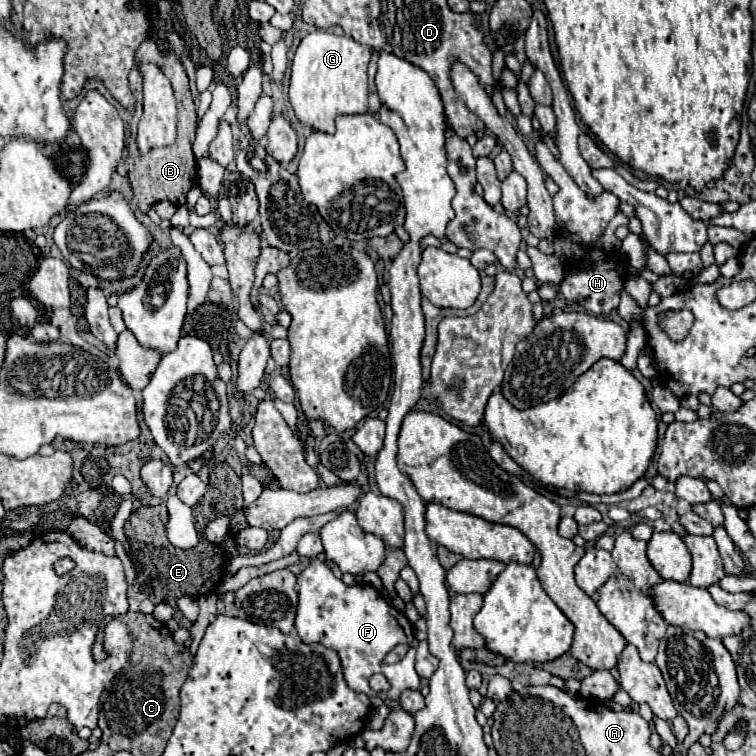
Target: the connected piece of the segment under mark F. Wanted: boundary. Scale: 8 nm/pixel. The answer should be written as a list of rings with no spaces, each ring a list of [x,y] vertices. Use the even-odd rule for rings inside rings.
[[[315,559],[299,575],[299,605],[295,617],[295,629],[303,643],[323,643],[339,653],[345,681],[353,691],[375,697],[375,691],[369,687],[369,679],[375,673],[383,673],[391,683],[391,689],[383,695],[385,699],[399,699],[405,689],[419,689],[419,675],[415,671],[415,647],[413,647],[413,625],[409,619],[387,605],[381,593],[367,583],[345,585],[337,579],[331,569]],[[399,643],[409,645],[409,653],[393,665],[387,665],[385,655]]]

